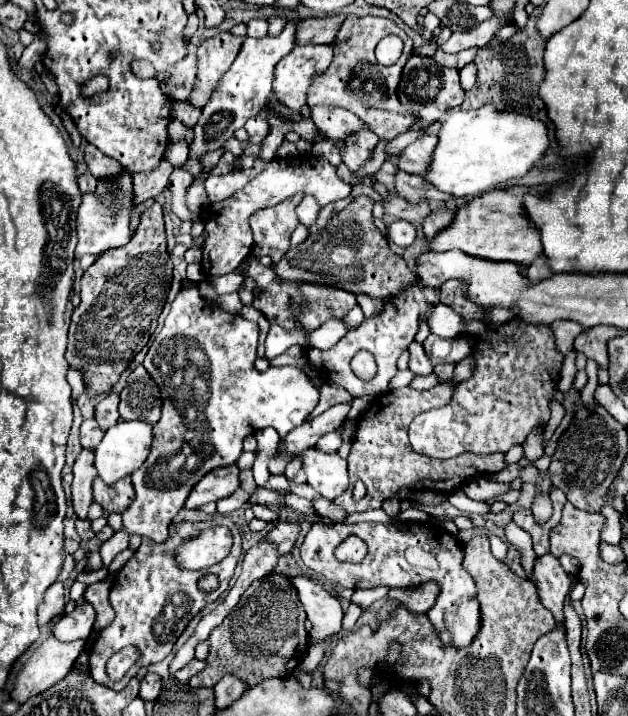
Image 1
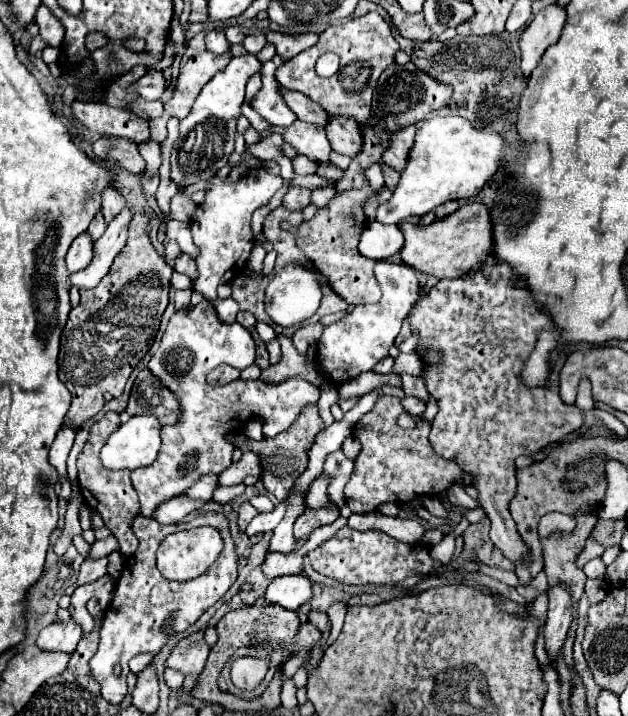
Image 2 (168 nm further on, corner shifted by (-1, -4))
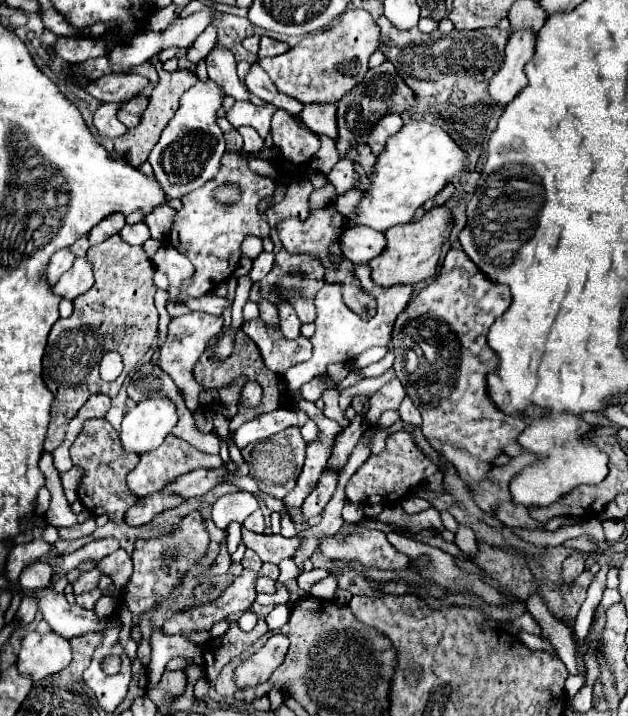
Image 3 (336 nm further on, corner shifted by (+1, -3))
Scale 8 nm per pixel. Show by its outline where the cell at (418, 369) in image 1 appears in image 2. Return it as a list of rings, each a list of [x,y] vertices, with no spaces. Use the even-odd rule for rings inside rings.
[[[401,374],[403,378],[403,388],[407,396],[419,396],[421,400],[429,400],[429,392],[425,392],[425,380],[421,380],[421,376],[411,376],[411,374]]]

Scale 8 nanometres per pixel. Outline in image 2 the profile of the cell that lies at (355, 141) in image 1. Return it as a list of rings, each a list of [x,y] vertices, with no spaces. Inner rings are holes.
[[[333,116],[325,130],[327,130],[327,138],[331,142],[331,148],[337,154],[345,154],[345,156],[353,158],[361,152],[363,136],[361,136],[359,124],[355,120]]]

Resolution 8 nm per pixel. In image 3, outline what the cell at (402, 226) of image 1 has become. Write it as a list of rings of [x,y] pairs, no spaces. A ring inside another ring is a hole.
[[[369,227],[347,229],[341,235],[341,253],[355,265],[369,263],[385,249],[385,235],[381,231],[371,231]]]

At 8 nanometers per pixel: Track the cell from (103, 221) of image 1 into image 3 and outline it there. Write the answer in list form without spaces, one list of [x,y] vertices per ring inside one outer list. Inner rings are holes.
[[[61,249],[55,255],[51,255],[51,259],[47,263],[47,271],[45,271],[47,283],[55,285],[59,281],[59,277],[71,267],[73,261],[75,261],[75,255],[69,249]]]

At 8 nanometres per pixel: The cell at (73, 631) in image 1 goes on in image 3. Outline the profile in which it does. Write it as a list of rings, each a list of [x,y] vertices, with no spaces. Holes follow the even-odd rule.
[[[37,631],[29,633],[23,639],[17,667],[21,675],[29,675],[33,681],[59,673],[71,663],[71,645],[65,637],[55,631],[39,635]]]

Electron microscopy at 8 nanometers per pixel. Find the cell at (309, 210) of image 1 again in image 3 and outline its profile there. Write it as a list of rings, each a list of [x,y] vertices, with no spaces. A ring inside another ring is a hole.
[[[341,159],[341,161],[331,169],[331,173],[327,175],[327,179],[333,181],[333,185],[337,187],[337,193],[343,195],[345,191],[349,191],[349,189],[355,185],[353,175],[355,175],[353,161],[349,161],[349,159]]]

